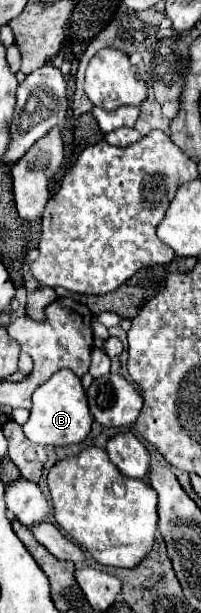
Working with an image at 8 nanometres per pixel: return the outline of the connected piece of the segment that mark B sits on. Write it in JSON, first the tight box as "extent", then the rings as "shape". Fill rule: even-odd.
{"extent":[22,371,92,447],"shape":[[[56,371],[46,383],[42,383],[32,395],[30,419],[22,427],[26,437],[38,445],[66,447],[72,443],[82,443],[92,427],[92,415],[88,411],[86,393],[80,379],[72,371]]]}

